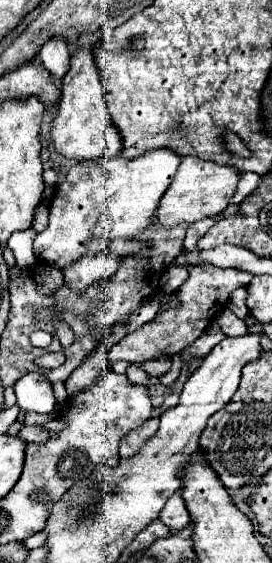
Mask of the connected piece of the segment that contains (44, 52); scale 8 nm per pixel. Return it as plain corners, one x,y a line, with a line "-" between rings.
51,38
39,52
39,60
43,64
43,68
57,76
57,78
63,78
65,72
69,72
69,48
67,48
67,42
61,40
61,38

